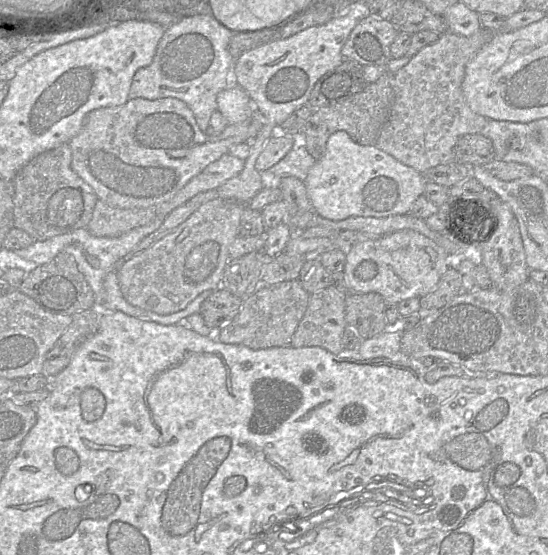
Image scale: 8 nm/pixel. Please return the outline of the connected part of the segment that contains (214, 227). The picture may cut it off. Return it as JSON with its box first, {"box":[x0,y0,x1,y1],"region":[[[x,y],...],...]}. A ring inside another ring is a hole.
{"box":[116,199,245,315],"region":[[[212,199],[202,204],[171,233],[118,261],[116,272],[124,298],[138,308],[166,315],[183,310],[204,291],[217,290],[230,260],[229,247],[239,236],[245,207],[236,201]]]}

